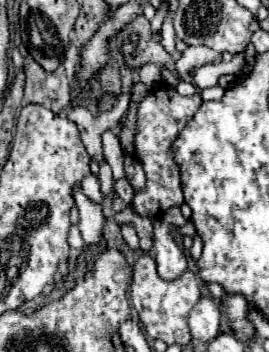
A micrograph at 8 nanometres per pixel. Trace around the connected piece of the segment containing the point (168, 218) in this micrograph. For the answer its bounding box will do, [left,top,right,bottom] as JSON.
[161,207,186,227]

